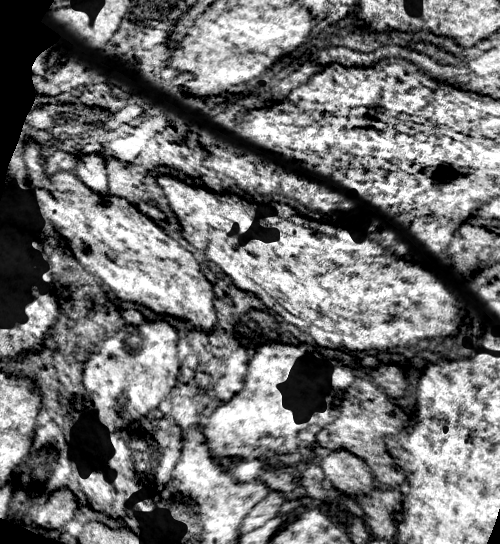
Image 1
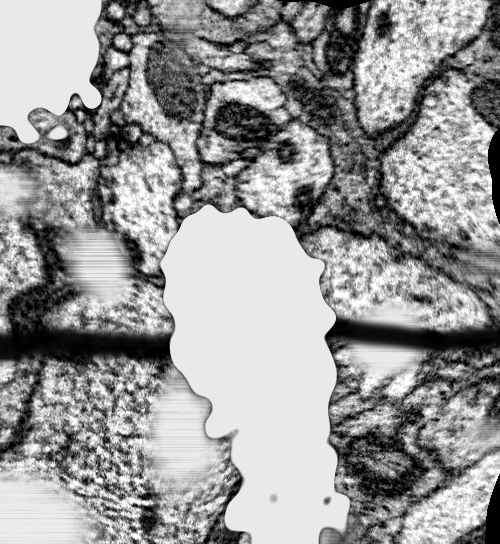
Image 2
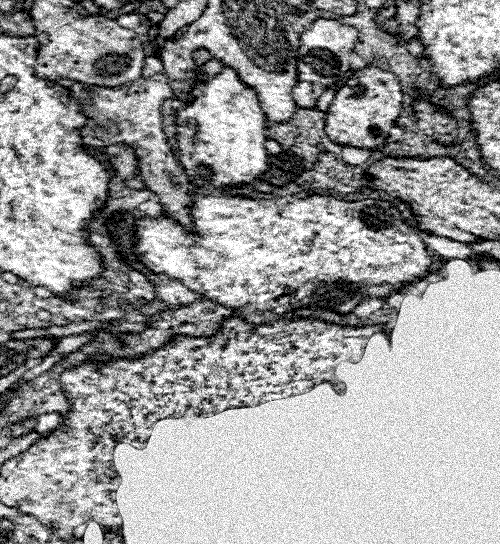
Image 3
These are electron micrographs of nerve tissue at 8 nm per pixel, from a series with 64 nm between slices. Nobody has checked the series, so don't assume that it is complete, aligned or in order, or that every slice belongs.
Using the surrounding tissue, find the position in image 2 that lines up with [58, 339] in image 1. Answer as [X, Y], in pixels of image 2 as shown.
[362, 160]

